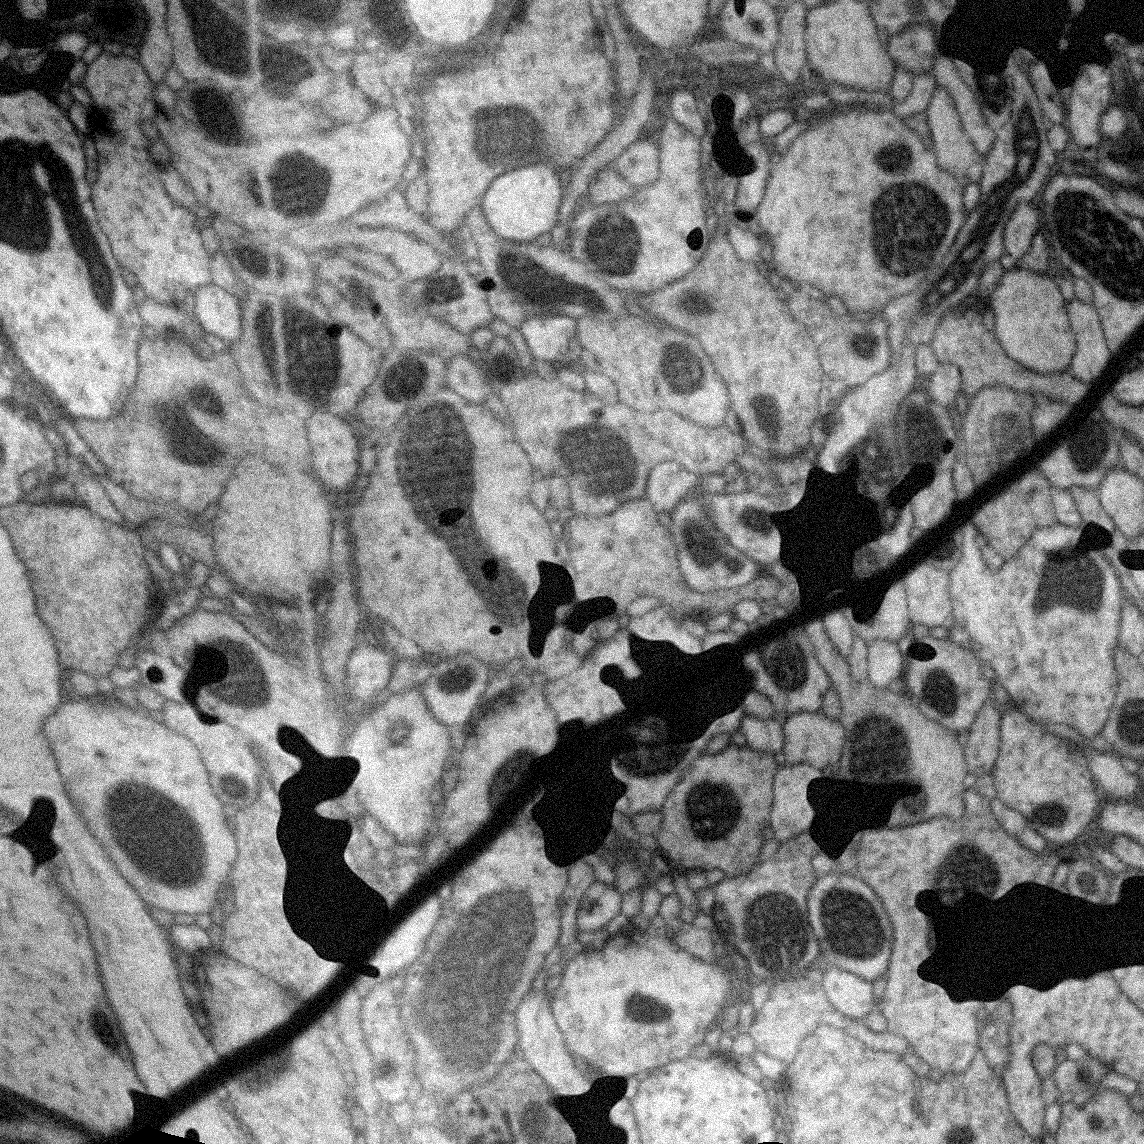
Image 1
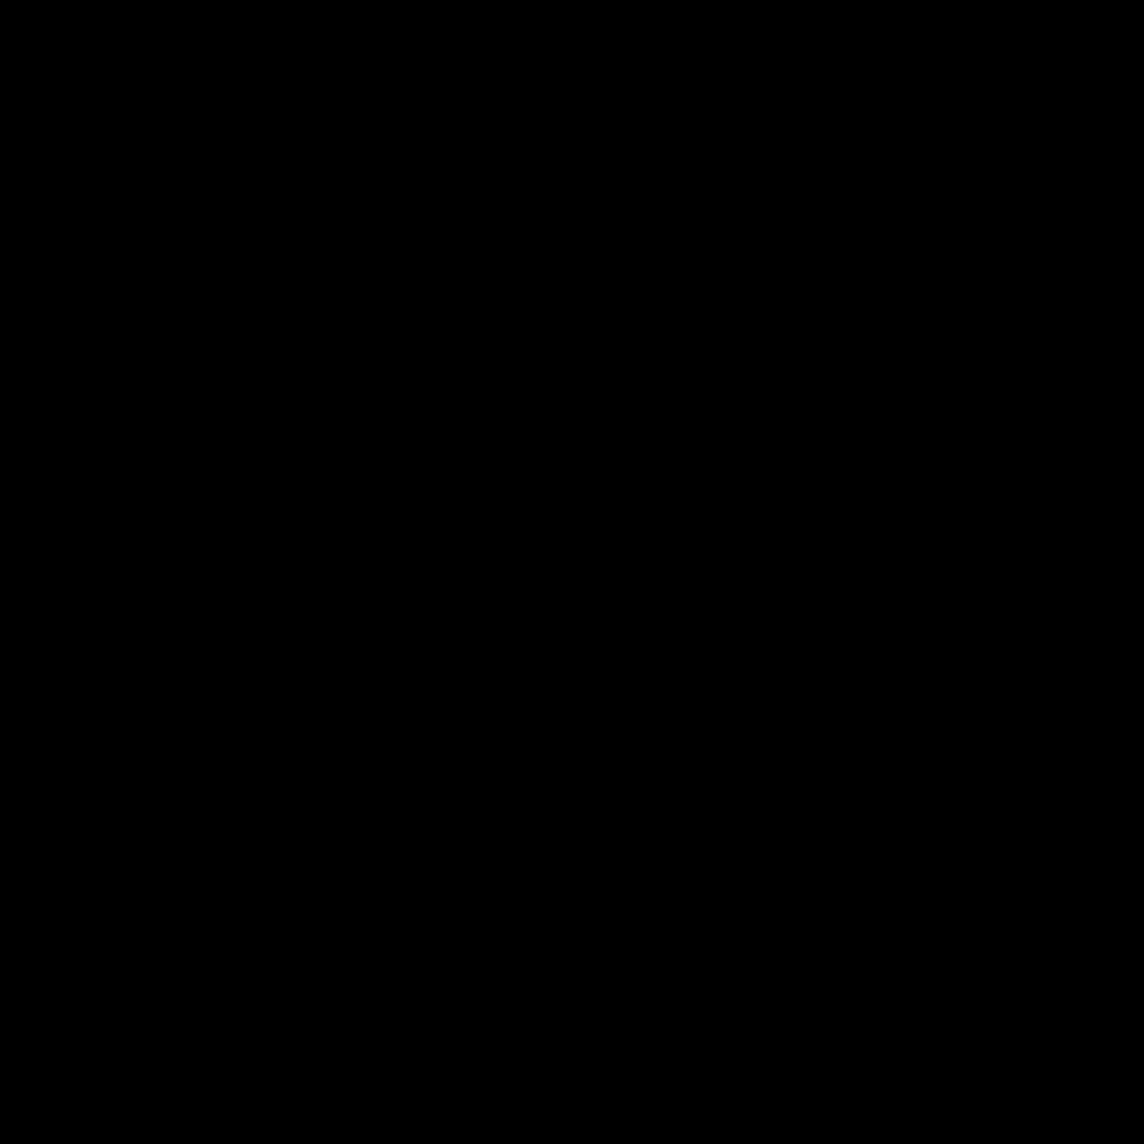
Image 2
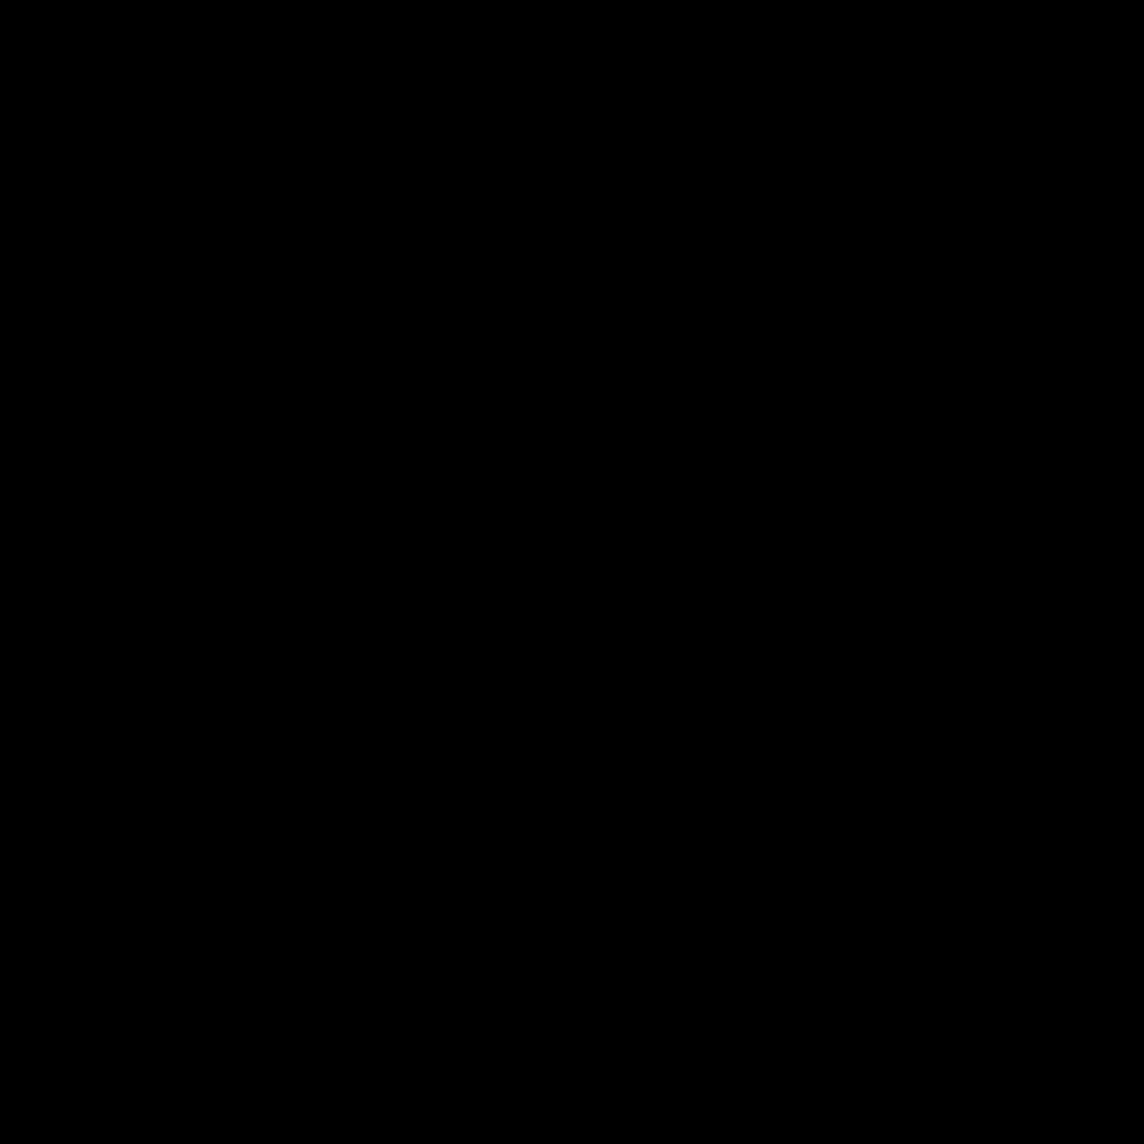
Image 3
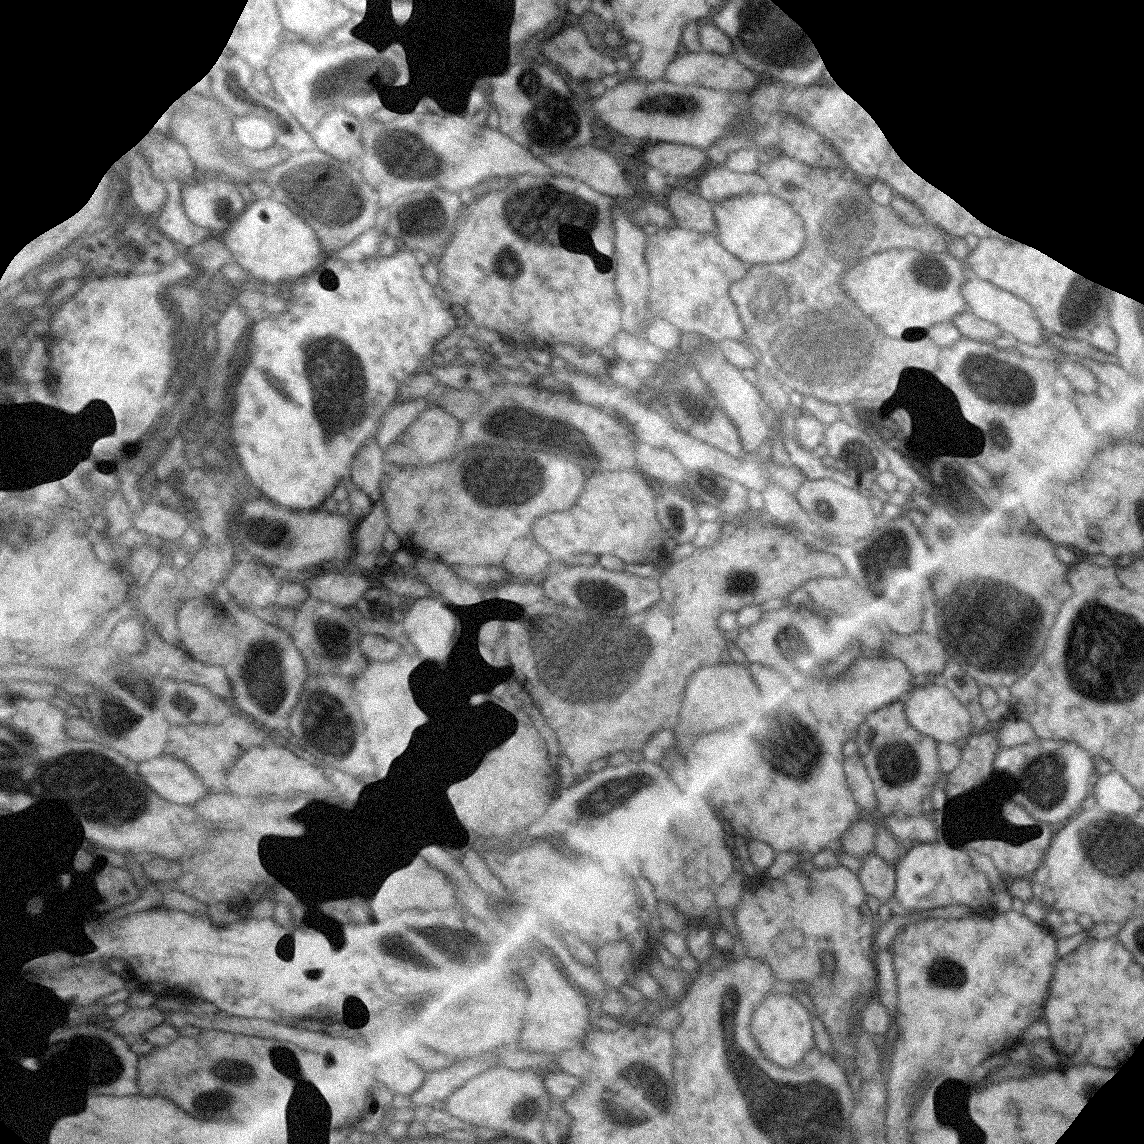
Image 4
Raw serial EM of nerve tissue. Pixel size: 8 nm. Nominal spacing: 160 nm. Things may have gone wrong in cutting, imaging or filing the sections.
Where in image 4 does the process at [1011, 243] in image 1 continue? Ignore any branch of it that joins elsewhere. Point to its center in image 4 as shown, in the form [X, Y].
[681, 159]

